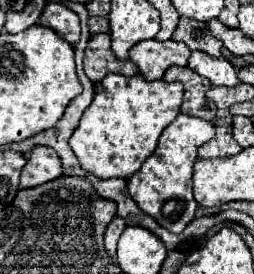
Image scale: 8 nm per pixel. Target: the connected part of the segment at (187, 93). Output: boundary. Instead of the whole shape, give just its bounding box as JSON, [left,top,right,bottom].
[166,65,216,121]

